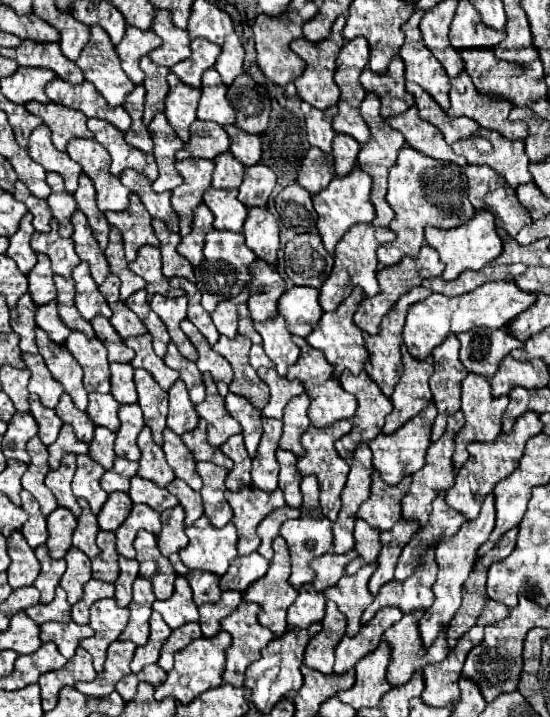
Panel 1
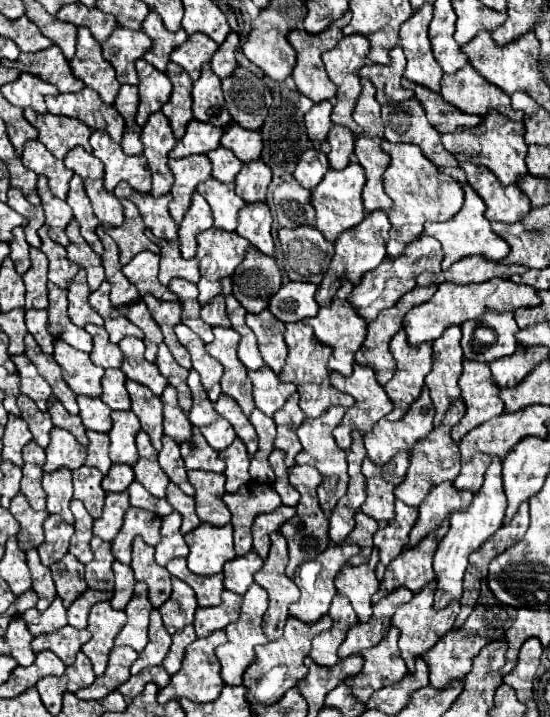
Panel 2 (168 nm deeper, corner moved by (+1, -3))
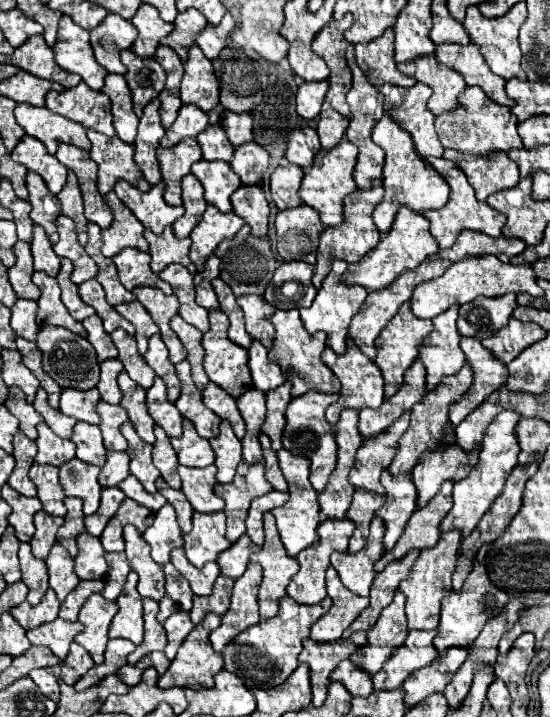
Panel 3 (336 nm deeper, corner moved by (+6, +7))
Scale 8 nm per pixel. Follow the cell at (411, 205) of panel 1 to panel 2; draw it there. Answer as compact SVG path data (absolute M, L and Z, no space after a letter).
M383 140L381 148L391 154L391 164L383 176L385 192L393 200L391 210L387 212L389 222L391 222L391 232L387 240L387 258L395 260L405 252L405 248L415 242L421 232L425 222L447 222L451 220L463 206L463 186L449 174L445 174L441 168L437 168L429 158L423 156L421 148L415 144L405 144L405 142L389 142Z

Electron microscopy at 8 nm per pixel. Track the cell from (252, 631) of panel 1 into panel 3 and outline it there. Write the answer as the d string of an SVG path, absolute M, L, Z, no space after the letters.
M250 564L246 572L234 582L232 588L232 602L228 612L222 616L222 624L212 630L210 642L216 652L222 652L228 642L242 630L250 628L252 624L260 622L258 614L258 586L262 578L262 566L260 564Z

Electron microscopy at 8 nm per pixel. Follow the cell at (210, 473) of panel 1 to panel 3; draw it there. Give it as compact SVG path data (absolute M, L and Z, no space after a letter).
M178 466L182 478L182 492L198 512L220 512L224 510L224 500L214 494L216 466L208 468L188 468Z

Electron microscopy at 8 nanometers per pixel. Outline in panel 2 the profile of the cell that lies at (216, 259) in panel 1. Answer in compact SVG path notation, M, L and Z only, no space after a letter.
M219 228L201 232L201 236L197 236L197 244L197 262L201 270L197 300L201 306L205 306L211 298L221 294L221 280L233 276L251 244L237 232L225 232Z

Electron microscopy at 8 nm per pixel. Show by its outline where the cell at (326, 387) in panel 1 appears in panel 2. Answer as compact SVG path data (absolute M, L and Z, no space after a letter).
M295 322L295 324L287 324L285 330L285 342L289 346L289 356L287 356L287 364L283 368L283 372L279 374L279 378L283 382L293 382L297 384L297 392L301 396L301 410L305 412L307 418L319 418L323 416L331 406L343 406L349 408L353 404L353 398L337 392L331 382L329 382L329 368L327 368L327 360L331 356L329 348L325 348L323 344L317 344L313 340L313 332L309 332L309 326L303 322Z

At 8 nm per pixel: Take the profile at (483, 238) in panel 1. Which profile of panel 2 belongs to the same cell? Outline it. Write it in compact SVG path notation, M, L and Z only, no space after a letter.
M465 184L463 188L465 188L465 204L463 204L461 212L457 212L457 216L447 222L427 222L425 232L423 232L425 236L433 236L435 240L441 242L443 252L445 252L443 270L449 270L449 266L453 262L473 256L473 254L479 254L491 262L499 262L509 254L509 246L505 244L505 240L501 240L495 232L491 232L491 222L485 218L483 200L469 188L469 184Z

